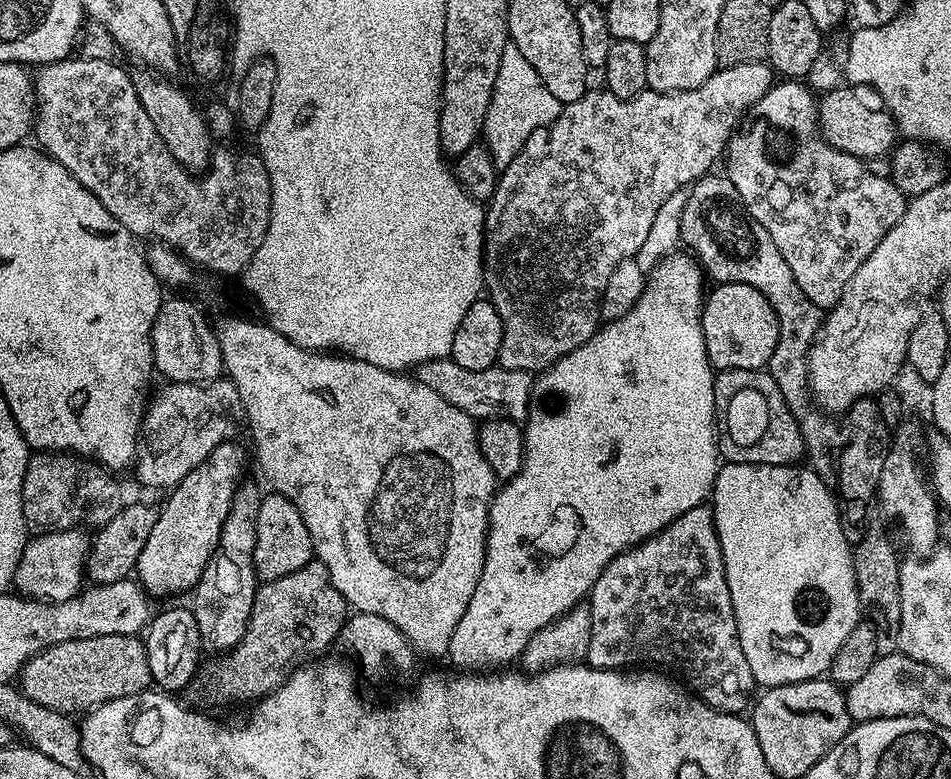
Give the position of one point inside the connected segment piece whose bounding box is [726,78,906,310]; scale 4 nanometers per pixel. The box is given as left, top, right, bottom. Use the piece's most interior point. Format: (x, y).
(825, 209)

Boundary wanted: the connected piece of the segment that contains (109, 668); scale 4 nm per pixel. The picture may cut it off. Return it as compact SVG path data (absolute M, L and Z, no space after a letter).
M106 634L62 642L31 656L18 673L18 687L26 698L65 714L84 714L114 698L149 691L152 683L145 641L139 635Z

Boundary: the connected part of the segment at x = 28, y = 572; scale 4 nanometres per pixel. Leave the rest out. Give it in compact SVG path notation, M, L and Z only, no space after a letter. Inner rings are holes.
M63 528L61 532L41 532L33 535L24 545L22 558L16 567L15 591L27 599L47 600L49 604L74 598L86 580L85 564L89 545L89 533L80 528Z

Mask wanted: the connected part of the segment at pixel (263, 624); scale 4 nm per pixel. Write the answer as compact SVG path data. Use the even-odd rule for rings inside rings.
M313 558L312 561L310 561L310 563L308 563L302 570L294 570L294 574L286 574L277 580L263 581L263 583L257 587L254 606L252 607L252 616L248 619L248 625L244 631L244 637L242 637L232 649L212 658L216 660L210 661L208 665L205 663L203 667L199 669L198 681L200 680L201 694L212 704L224 704L227 700L249 700L249 702L252 702L259 697L268 695L268 693L274 691L278 686L282 686L287 676L292 675L293 668L301 663L302 657L300 657L300 655L302 655L303 652L308 655L305 657L316 658L319 657L316 656L319 652L326 651L332 643L335 645L340 635L340 631L344 629L344 621L348 619L349 615L350 609L348 603L342 598L342 594L338 594L338 590L334 590L334 582L330 582L330 574L326 570L326 566L322 566L322 562L315 558Z

